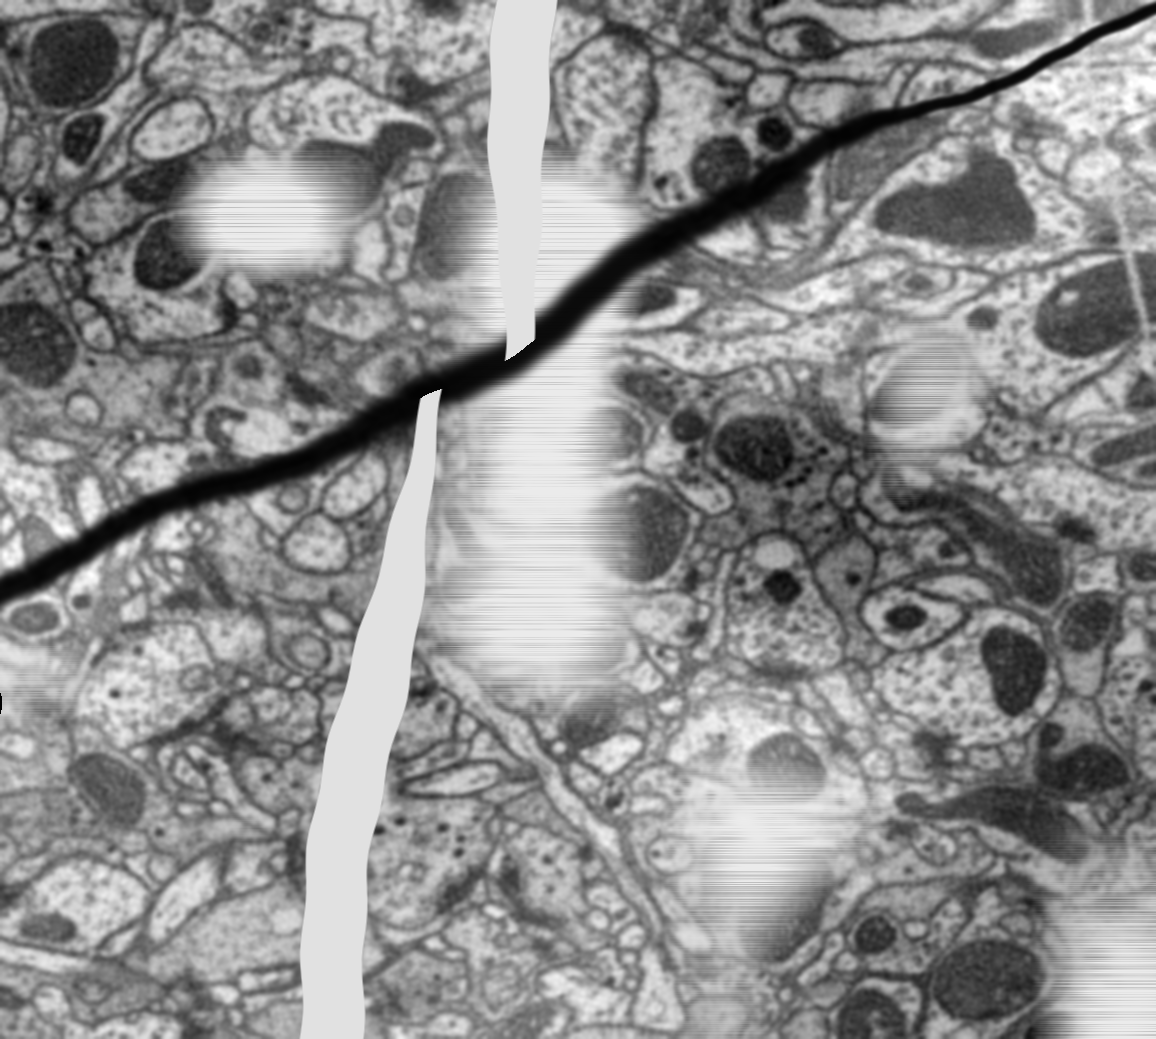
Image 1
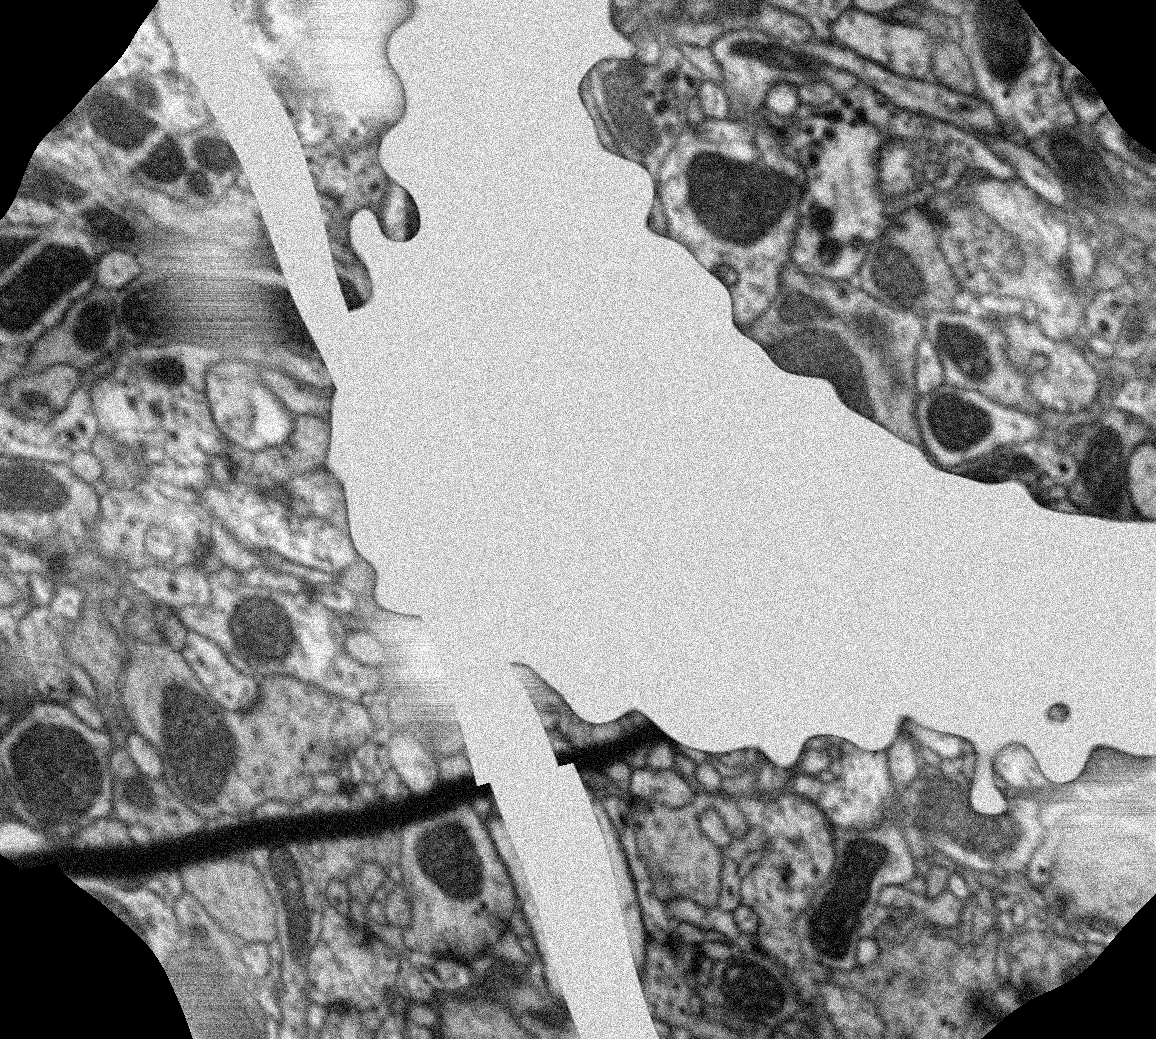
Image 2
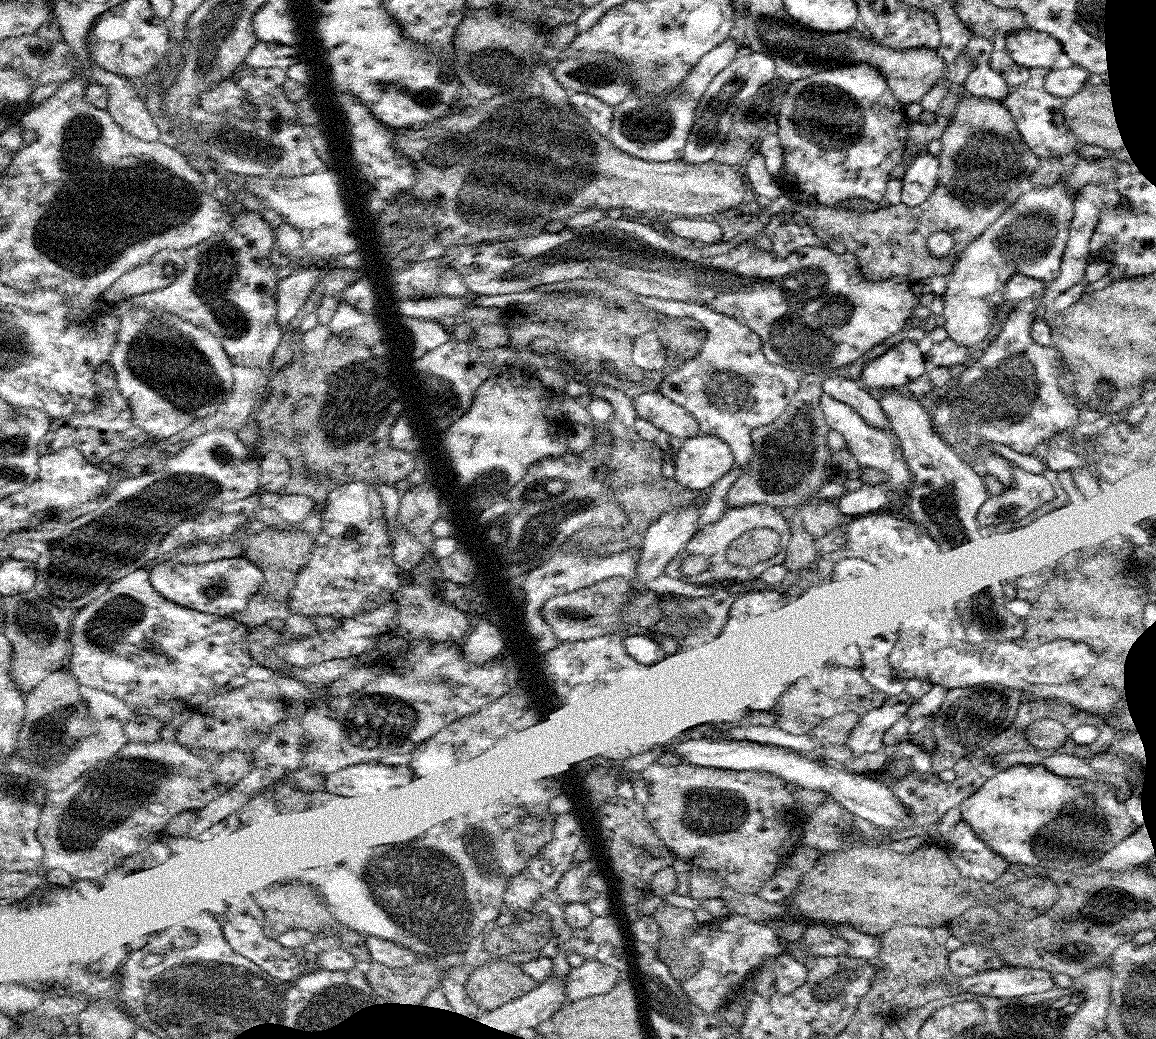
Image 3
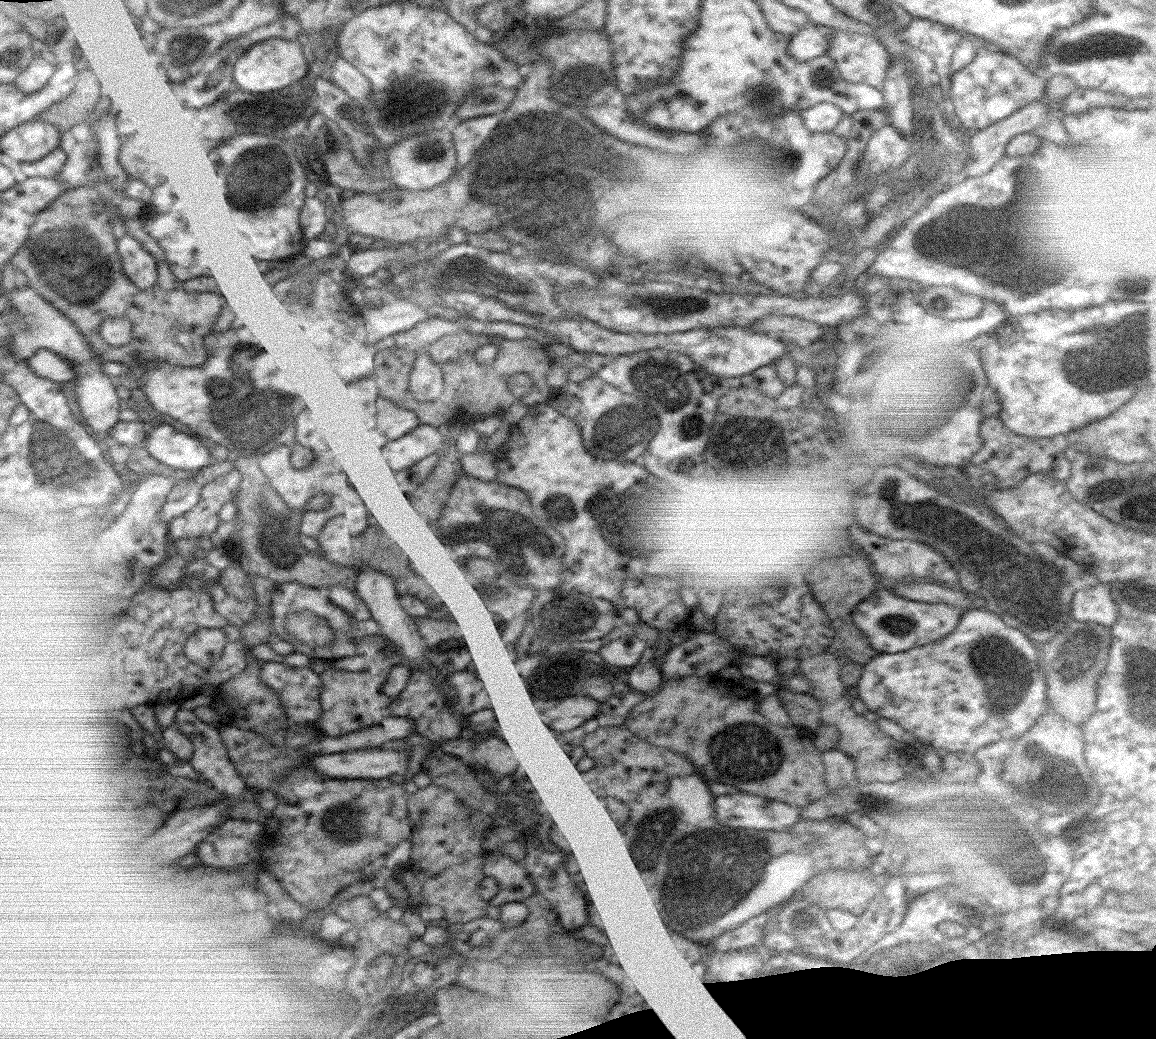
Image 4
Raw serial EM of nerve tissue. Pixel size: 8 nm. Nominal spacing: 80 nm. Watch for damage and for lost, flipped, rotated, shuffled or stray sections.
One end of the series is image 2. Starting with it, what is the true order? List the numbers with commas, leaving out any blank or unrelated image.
2, 3, 4, 1

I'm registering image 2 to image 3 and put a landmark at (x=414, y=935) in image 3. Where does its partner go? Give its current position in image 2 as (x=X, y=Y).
(x=168, y=766)

